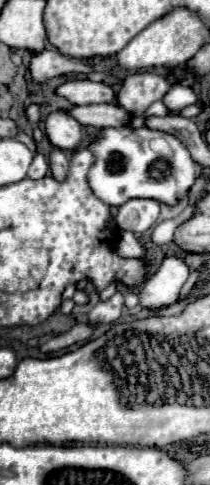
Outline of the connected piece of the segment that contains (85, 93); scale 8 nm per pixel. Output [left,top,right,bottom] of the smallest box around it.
[57,79,115,105]

